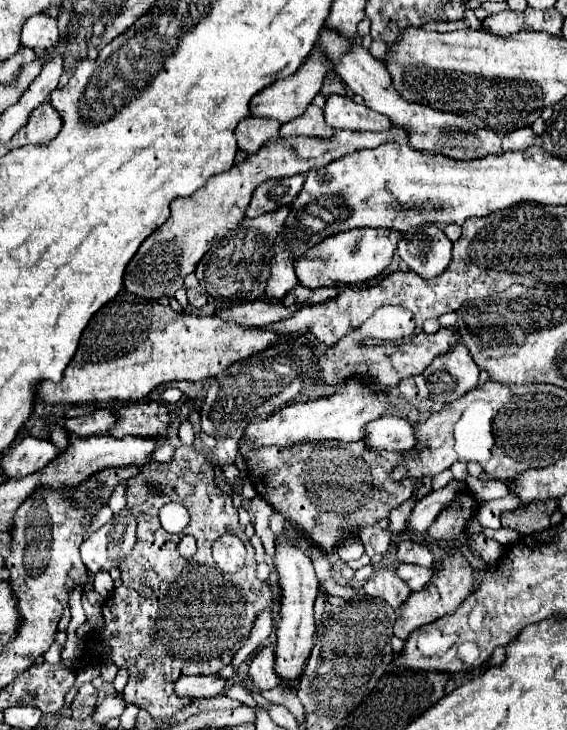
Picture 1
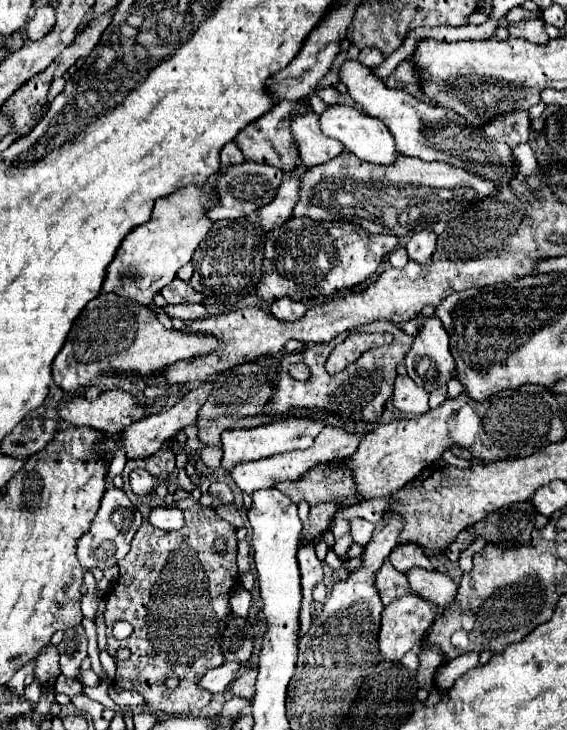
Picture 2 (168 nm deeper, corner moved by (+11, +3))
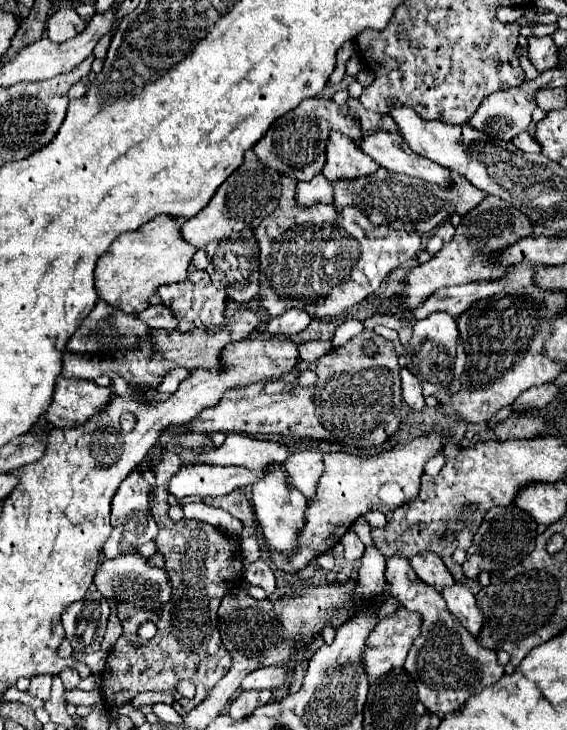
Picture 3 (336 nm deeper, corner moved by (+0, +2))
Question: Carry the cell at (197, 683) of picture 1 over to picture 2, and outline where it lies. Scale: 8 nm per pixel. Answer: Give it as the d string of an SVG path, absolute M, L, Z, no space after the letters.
M224 662L220 668L212 668L212 670L204 676L204 680L200 682L200 686L204 686L206 690L210 690L212 694L224 692L224 690L228 688L228 684L234 682L238 668L240 668L238 662Z

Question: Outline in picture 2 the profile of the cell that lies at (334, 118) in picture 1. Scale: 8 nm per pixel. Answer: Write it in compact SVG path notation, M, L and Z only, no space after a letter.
M330 106L322 116L320 116L320 128L326 136L340 140L346 150L356 154L360 160L366 160L370 164L394 164L396 162L396 142L384 122L370 118L350 106Z

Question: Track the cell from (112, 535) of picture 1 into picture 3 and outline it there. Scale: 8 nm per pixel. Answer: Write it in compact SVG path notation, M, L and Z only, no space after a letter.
M137 469L123 481L123 485L119 485L119 489L113 497L113 505L111 505L113 531L111 531L111 537L103 545L103 559L115 559L119 555L137 551L143 543L151 541L157 535L157 525L149 511L147 495L149 495L149 483L145 479L141 479Z

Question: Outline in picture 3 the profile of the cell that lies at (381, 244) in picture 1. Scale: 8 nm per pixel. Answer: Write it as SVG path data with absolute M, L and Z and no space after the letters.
M283 177L283 195L279 199L277 209L261 221L255 229L259 241L259 299L261 307L271 315L277 317L287 309L303 309L313 317L327 317L337 315L355 303L369 297L381 281L399 265L407 263L421 251L421 235L415 231L395 231L387 229L385 225L375 227L367 213L355 207L347 207L337 211L335 205L313 205L313 207L297 207L295 205L295 179Z

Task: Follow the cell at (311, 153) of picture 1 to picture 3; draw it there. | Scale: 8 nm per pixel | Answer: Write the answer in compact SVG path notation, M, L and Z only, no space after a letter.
M159 215L151 223L141 225L131 233L123 233L119 241L113 241L111 251L99 259L95 269L99 299L123 309L125 313L141 313L149 307L149 297L155 295L161 285L179 283L187 277L195 251L197 247L187 243L181 235L181 221L169 215Z

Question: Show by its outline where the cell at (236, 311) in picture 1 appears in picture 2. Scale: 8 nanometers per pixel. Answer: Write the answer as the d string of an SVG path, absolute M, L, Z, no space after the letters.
M178 304L178 306L164 306L162 308L166 316L170 318L180 318L184 322L190 322L190 320L198 320L198 318L204 318L206 316L206 308L204 304Z

